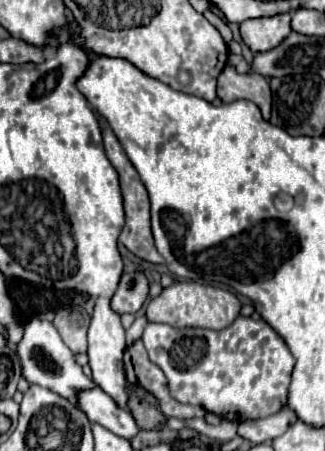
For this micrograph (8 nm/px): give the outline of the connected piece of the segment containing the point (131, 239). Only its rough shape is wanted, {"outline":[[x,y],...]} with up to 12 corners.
{"outline":[[99,117],[119,173],[125,227],[119,241],[149,263],[165,263],[153,243],[149,195],[111,127]]}

